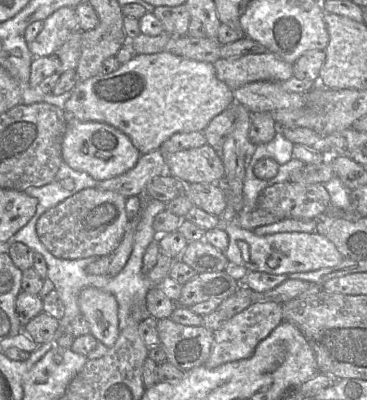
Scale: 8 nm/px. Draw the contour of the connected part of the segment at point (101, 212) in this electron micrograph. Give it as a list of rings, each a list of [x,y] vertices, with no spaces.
[[[96,187],[84,189],[47,210],[37,221],[37,235],[48,251],[60,259],[75,260],[110,255],[119,246],[130,220],[126,214],[126,201],[126,197],[113,191]]]

